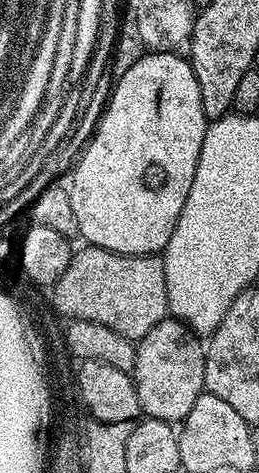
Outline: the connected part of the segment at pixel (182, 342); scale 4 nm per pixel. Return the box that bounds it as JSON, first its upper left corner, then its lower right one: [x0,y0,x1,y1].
[132,318,206,422]

